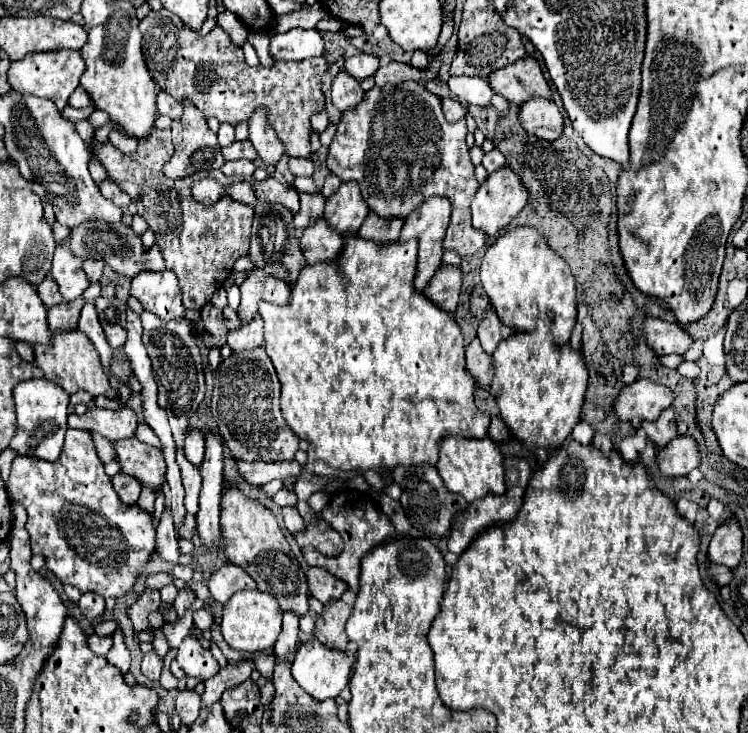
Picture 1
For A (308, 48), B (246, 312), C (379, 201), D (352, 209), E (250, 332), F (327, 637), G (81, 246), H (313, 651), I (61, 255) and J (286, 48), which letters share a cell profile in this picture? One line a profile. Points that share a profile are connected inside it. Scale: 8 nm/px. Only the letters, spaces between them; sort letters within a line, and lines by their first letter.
A J
B
C
D
E
F
G
H
I

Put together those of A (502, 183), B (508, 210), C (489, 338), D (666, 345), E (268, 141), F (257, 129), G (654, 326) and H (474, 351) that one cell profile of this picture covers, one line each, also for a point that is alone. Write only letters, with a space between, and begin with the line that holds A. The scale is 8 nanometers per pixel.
A B
C
D G
E F
H

